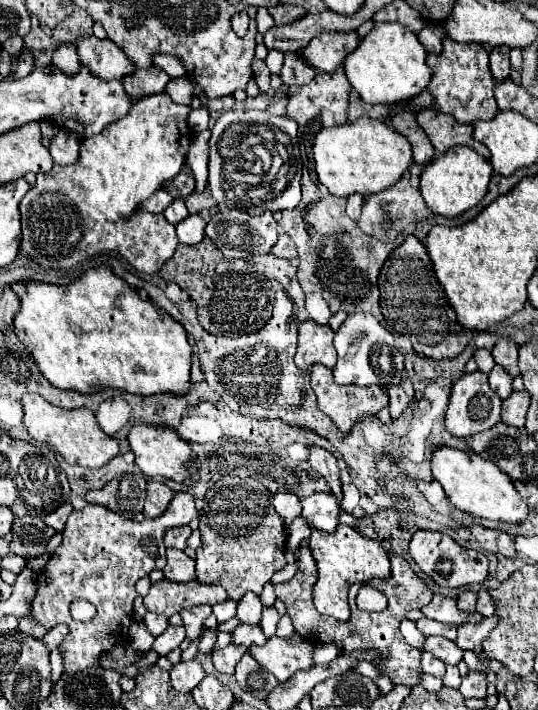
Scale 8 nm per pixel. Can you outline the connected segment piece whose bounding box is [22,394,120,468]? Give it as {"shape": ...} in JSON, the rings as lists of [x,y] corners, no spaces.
{"shape":[[[24,394],[22,406],[24,406],[24,426],[28,434],[36,442],[56,448],[68,464],[78,464],[86,468],[102,468],[114,456],[120,454],[118,440],[104,434],[92,410],[62,410],[46,402],[40,394]]]}

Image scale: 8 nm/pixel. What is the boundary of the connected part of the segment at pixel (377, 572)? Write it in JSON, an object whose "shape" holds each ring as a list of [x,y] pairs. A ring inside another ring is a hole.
{"shape":[[[338,526],[332,534],[312,530],[310,550],[318,566],[318,580],[314,584],[314,606],[320,614],[334,616],[338,620],[350,618],[348,608],[348,588],[354,582],[364,582],[372,578],[388,578],[390,576],[390,558],[378,542],[358,534],[350,526]]]}

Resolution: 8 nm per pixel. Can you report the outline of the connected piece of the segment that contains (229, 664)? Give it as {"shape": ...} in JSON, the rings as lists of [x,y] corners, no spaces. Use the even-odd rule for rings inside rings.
{"shape":[[[228,644],[226,648],[222,650],[216,650],[212,654],[212,662],[216,666],[218,672],[224,672],[224,674],[234,674],[234,668],[238,664],[238,660],[244,656],[246,650],[242,650],[242,646],[234,646],[234,644]]]}

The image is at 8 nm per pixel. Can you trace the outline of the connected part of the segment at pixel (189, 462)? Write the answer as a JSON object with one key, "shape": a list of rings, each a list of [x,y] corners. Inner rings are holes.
{"shape":[[[134,424],[130,434],[128,434],[128,442],[132,452],[136,454],[136,464],[138,468],[154,478],[154,476],[162,476],[162,478],[170,478],[174,482],[190,482],[196,476],[196,462],[194,462],[194,454],[188,442],[184,442],[176,430],[172,428],[162,428],[162,426],[146,426],[146,424]]]}

